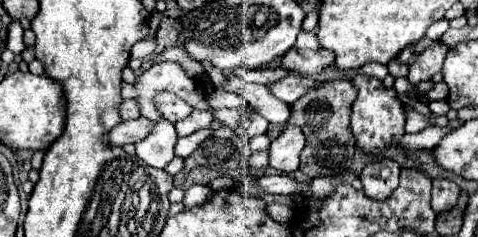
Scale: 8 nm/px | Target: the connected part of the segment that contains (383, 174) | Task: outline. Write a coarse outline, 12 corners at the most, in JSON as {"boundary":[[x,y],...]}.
{"boundary":[[394,159],[364,165],[360,181],[370,199],[386,199],[398,187]]}

